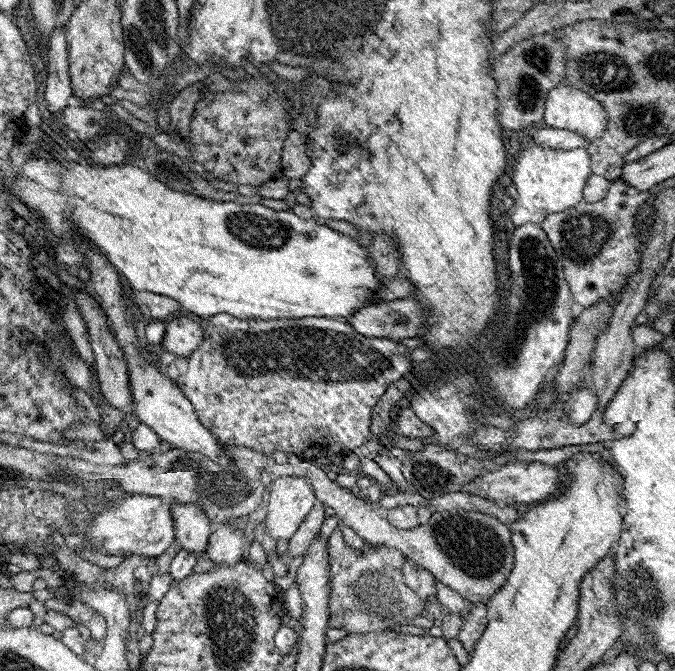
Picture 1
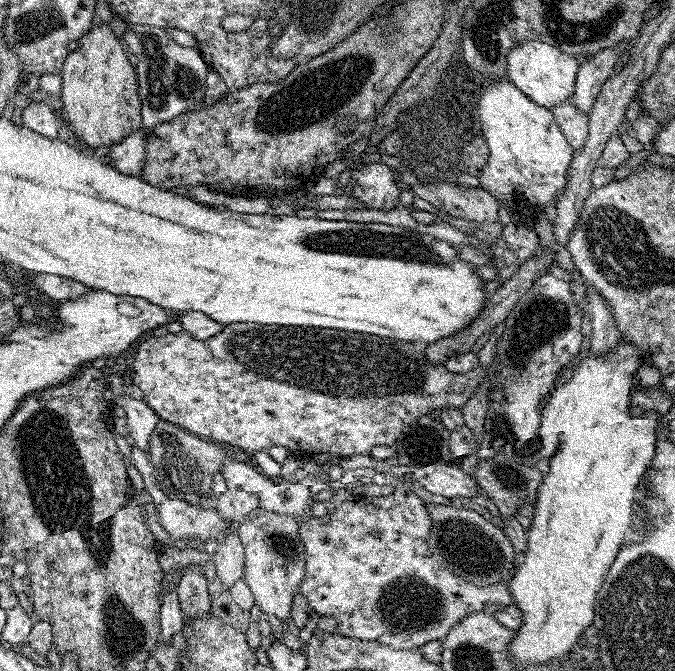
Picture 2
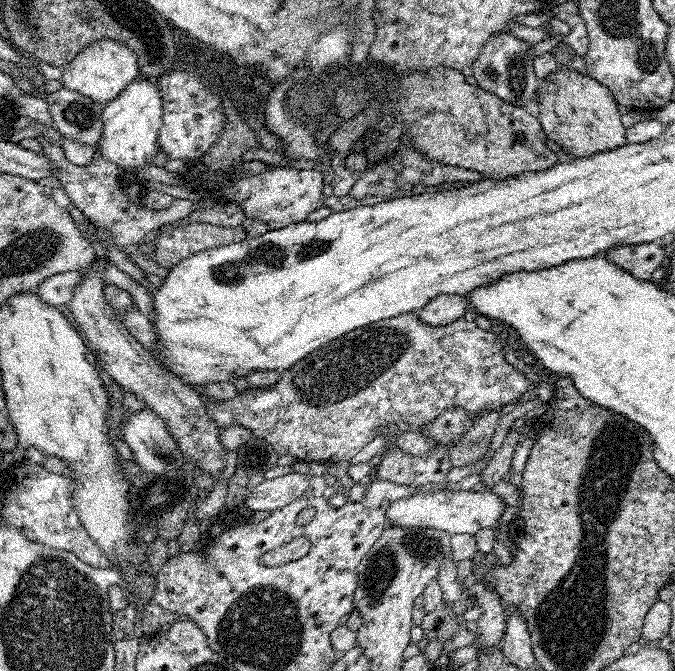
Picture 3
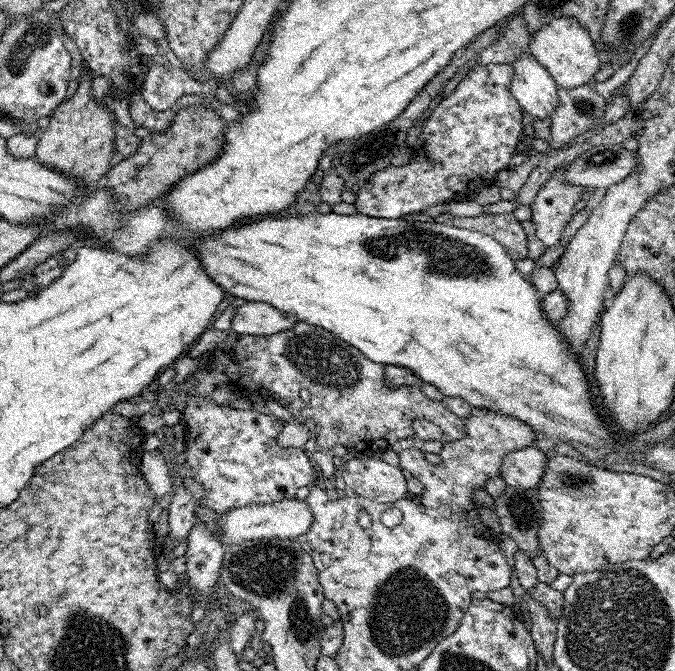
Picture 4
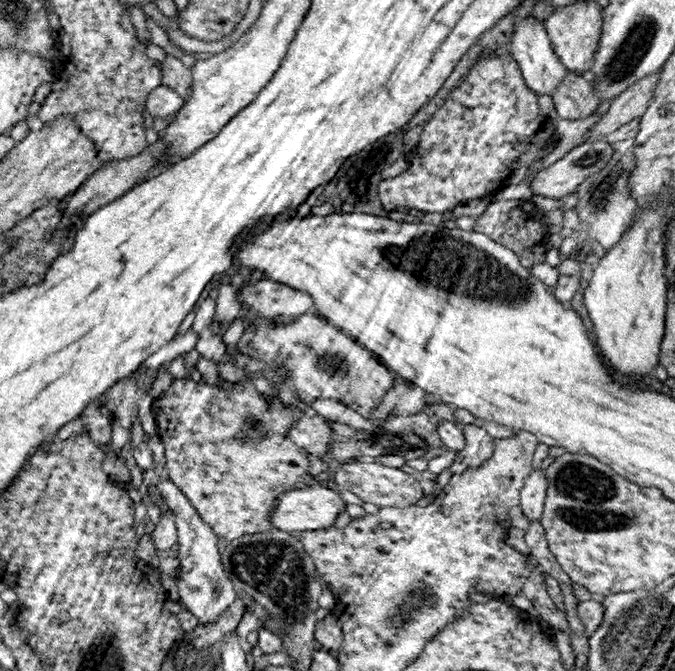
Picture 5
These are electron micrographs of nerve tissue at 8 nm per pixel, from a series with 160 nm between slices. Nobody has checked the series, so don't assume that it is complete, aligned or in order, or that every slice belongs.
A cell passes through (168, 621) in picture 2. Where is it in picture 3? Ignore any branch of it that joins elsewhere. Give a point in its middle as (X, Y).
(516, 646)

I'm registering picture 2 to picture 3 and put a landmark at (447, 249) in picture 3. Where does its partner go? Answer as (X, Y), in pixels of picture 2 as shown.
(212, 268)

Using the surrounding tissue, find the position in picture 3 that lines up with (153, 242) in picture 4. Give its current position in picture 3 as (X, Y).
(529, 230)

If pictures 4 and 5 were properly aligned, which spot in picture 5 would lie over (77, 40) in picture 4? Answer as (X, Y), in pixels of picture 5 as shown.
(67, 34)

